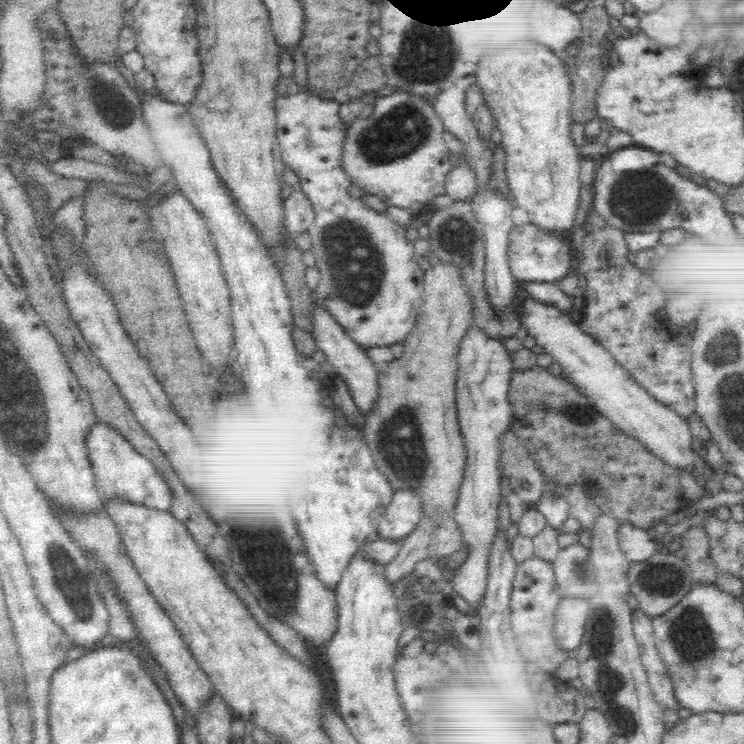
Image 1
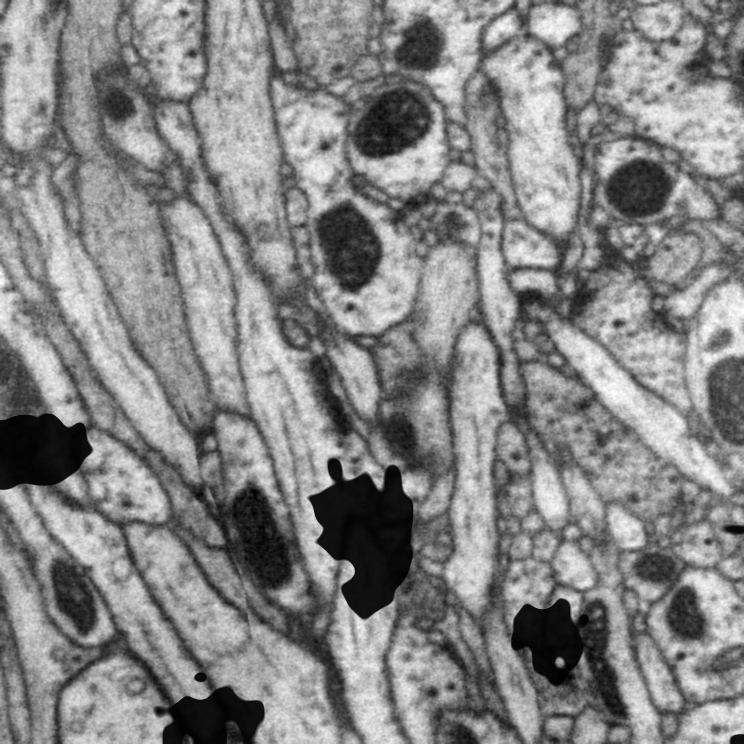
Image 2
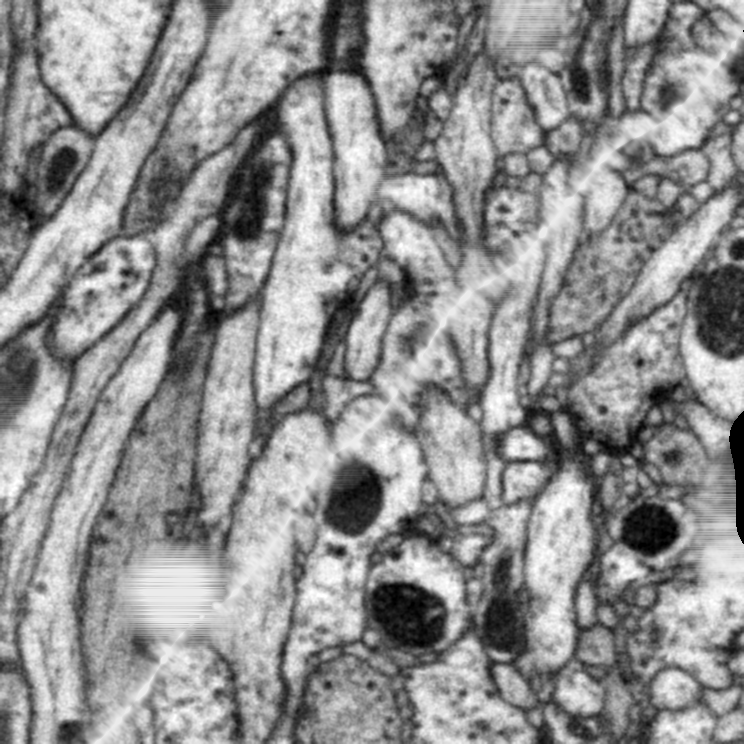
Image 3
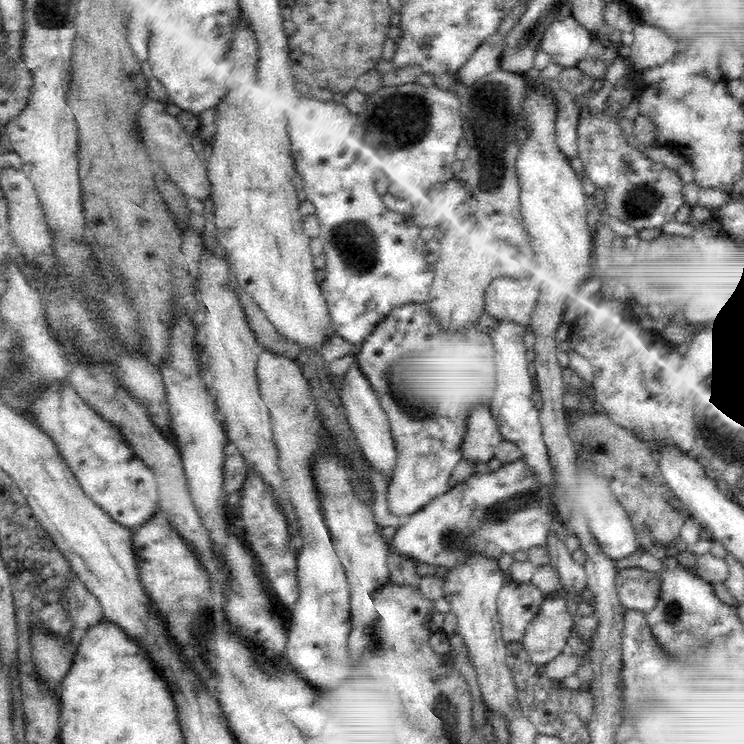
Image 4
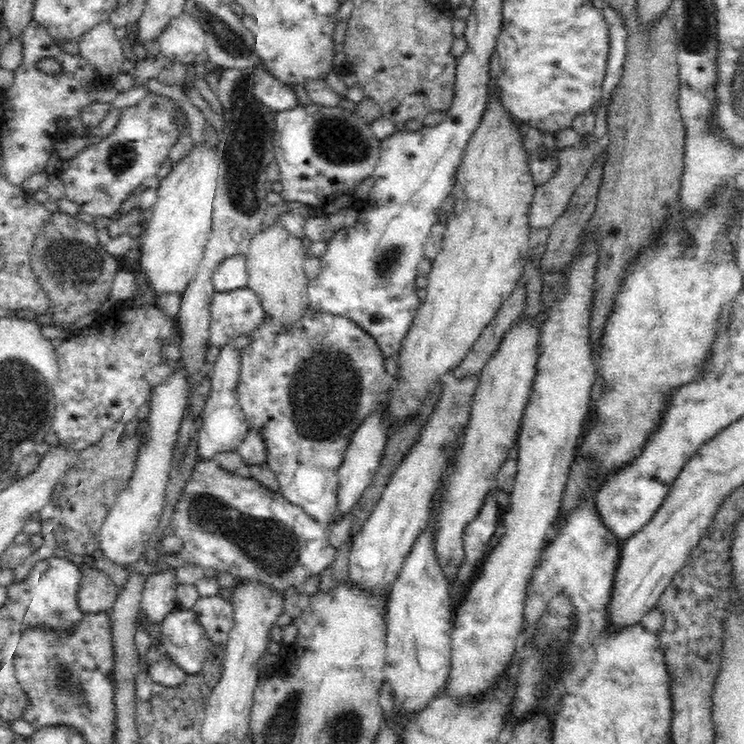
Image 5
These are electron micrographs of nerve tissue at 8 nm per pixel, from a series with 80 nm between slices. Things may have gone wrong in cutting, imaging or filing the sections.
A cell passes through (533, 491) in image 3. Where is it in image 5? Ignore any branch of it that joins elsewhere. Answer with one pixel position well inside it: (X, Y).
(231, 274)

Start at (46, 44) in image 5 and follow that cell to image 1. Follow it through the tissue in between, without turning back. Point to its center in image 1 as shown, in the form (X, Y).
(656, 94)

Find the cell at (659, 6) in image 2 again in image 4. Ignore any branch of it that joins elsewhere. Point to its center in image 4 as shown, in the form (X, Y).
(652, 47)

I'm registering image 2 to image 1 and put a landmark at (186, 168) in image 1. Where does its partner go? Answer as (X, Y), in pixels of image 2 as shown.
(183, 157)

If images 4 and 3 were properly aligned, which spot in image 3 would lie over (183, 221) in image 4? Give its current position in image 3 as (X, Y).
(193, 521)

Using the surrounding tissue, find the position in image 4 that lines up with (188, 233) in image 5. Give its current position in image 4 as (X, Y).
(553, 240)

